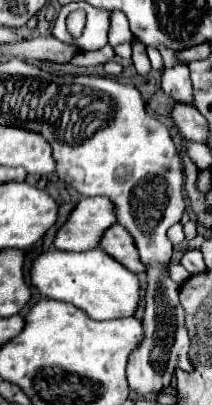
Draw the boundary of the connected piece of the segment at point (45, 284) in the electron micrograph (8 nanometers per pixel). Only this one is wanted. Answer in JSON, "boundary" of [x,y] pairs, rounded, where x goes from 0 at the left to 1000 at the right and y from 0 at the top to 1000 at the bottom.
{"boundary":[[[476,612],[410,622],[297,622],[212,617],[137,662],[146,701],[212,736],[325,746],[392,765],[429,790],[533,790],[627,780],[656,746],[656,691],[590,657],[505,632]]]}

